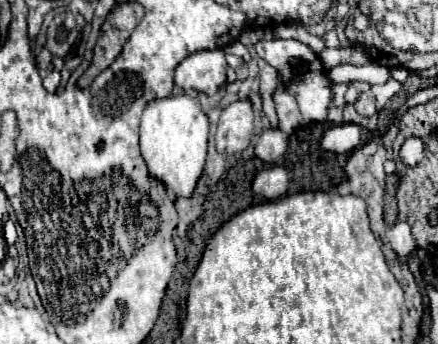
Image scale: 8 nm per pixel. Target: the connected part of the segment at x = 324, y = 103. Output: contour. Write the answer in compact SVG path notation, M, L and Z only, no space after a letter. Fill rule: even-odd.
M296 39L258 41L254 47L256 47L258 57L264 59L268 65L272 65L278 71L282 83L298 97L298 105L300 105L300 113L302 113L304 121L306 123L326 121L328 107L334 101L334 91L332 91L334 85L332 85L332 79L328 77L328 69L320 61L320 57L306 43L296 41Z

